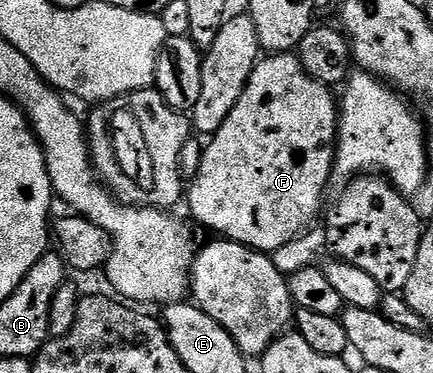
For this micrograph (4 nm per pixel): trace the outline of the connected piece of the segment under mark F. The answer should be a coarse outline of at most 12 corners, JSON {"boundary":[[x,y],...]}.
{"boundary":[[268,55],[203,146],[198,224],[269,255],[319,215],[338,101]]}

